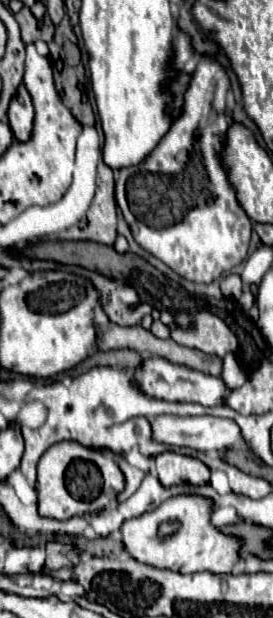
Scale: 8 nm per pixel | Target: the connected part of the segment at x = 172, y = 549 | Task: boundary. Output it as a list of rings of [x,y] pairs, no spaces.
[[[179,494],[163,502],[157,510],[145,512],[143,516],[131,518],[123,524],[123,542],[127,552],[143,562],[157,568],[169,568],[181,574],[193,572],[215,572],[225,574],[233,572],[237,560],[241,560],[243,540],[239,536],[223,534],[217,526],[213,526],[211,516],[215,510],[215,502],[207,496],[199,494]]]

